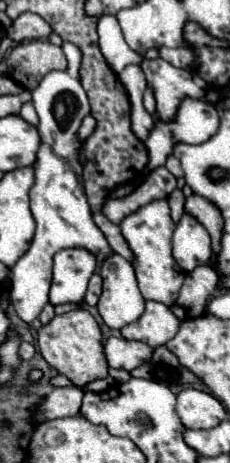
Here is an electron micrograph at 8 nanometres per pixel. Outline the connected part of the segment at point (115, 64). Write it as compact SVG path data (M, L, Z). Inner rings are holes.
M102 16L98 20L98 34L100 34L100 50L116 74L120 74L128 64L142 62L142 56L136 54L124 42L124 36L122 36L116 16Z

